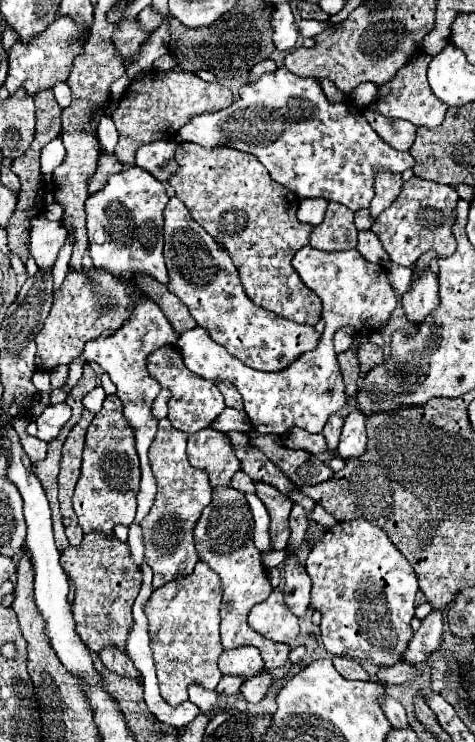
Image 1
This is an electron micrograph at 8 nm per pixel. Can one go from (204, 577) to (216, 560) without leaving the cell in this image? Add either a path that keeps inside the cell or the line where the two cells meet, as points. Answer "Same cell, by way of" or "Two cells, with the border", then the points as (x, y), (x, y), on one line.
Two cells, with the border (200, 561), (205, 562), (211, 570), (214, 570), (219, 575), (221, 581), (220, 635), (224, 651)

